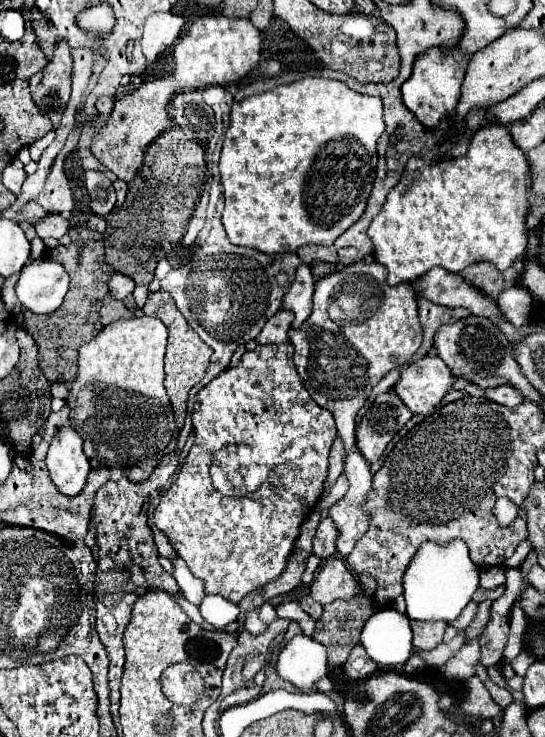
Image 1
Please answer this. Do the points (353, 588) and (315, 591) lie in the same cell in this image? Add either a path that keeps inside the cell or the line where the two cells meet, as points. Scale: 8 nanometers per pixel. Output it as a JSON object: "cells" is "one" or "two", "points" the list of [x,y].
{"cells":"one","points":[[333,590]]}

